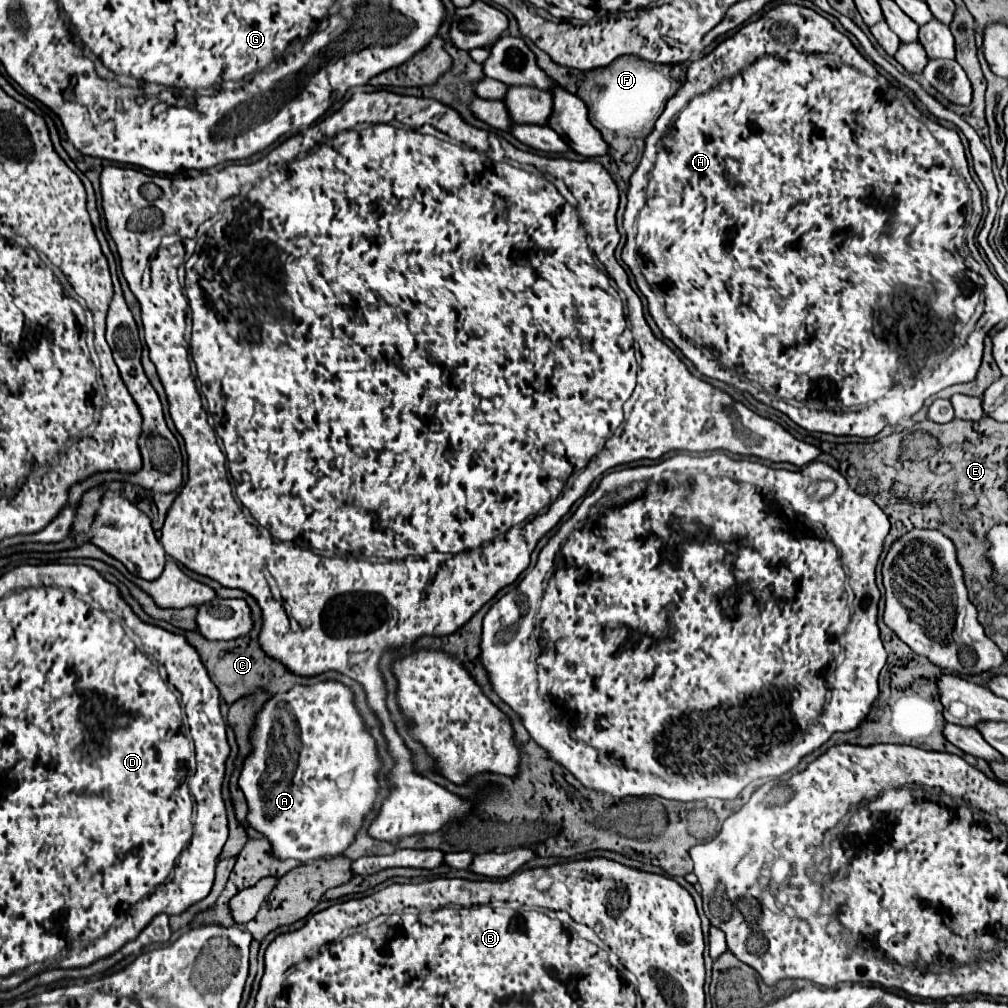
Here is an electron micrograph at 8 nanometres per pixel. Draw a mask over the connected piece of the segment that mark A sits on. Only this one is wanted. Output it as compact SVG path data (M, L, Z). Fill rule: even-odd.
M321 680L313 686L297 684L287 692L271 696L263 704L263 708L255 714L255 722L249 734L253 740L253 750L243 762L239 788L243 790L249 808L247 824L269 842L271 856L279 860L293 858L301 864L343 856L343 852L349 848L349 844L353 844L357 832L361 830L363 818L373 810L379 792L377 774L383 768L383 762L377 754L375 738L371 736L363 716L355 706L353 690L339 680Z

